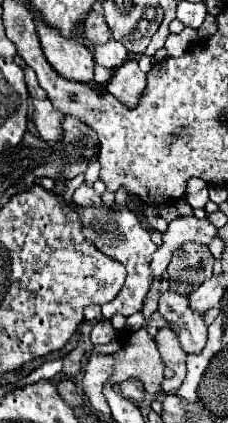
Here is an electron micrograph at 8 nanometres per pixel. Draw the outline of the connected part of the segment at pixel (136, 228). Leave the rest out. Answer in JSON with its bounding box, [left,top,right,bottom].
[67,201,157,319]

